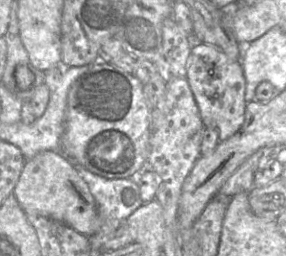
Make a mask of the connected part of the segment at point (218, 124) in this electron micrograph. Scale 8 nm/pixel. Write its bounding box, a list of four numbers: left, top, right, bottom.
[186,41,246,141]

